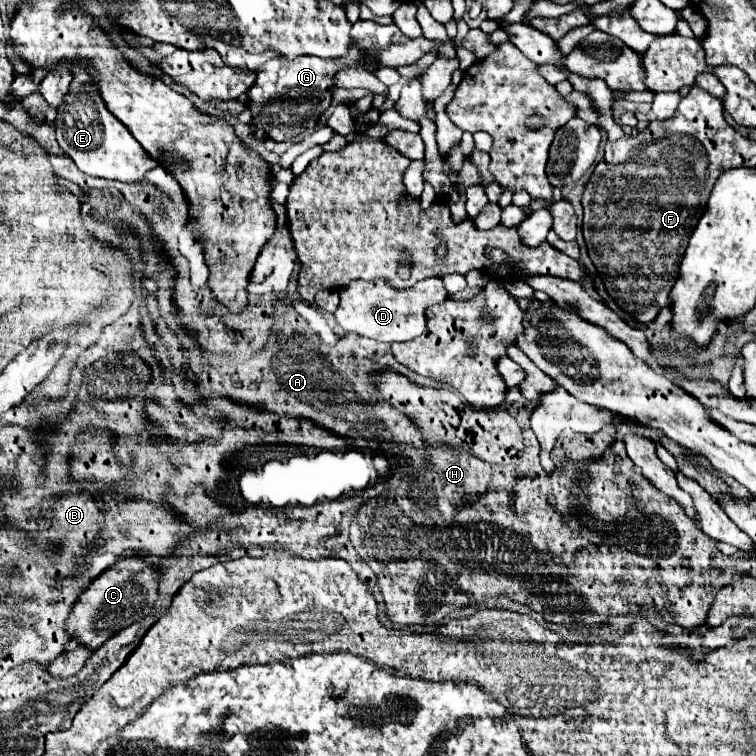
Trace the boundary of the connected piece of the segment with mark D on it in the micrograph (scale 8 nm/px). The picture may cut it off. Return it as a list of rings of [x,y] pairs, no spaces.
[[[437,277],[419,281],[415,287],[409,289],[393,289],[381,279],[377,281],[353,281],[339,289],[341,303],[335,311],[337,323],[345,331],[353,331],[363,337],[371,337],[385,343],[403,343],[419,337],[427,329],[427,317],[425,309],[429,305],[437,305],[449,299],[447,289],[443,287],[443,281]]]

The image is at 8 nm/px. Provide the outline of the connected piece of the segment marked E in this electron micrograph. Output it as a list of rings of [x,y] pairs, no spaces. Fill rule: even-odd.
[[[73,67],[73,81],[69,83],[69,93],[63,97],[63,103],[57,109],[57,143],[59,147],[75,161],[79,171],[93,177],[117,179],[125,183],[143,181],[145,171],[153,169],[159,161],[153,159],[141,143],[105,109],[97,81],[87,67]]]

